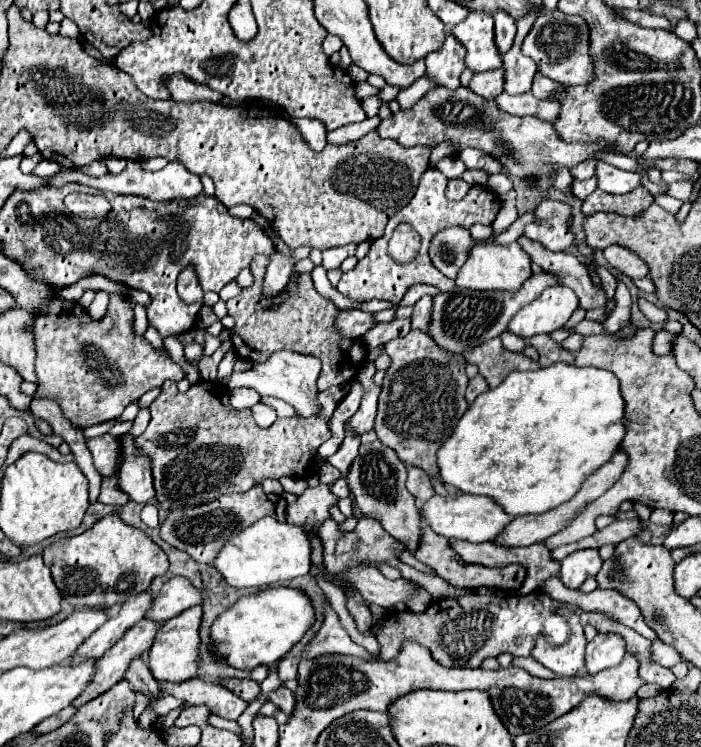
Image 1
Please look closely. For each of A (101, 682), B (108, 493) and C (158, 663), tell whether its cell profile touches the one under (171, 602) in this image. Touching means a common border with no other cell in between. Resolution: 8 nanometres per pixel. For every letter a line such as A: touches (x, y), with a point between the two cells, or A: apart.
A: touches (152, 620)
B: apart
C: touches (180, 613)

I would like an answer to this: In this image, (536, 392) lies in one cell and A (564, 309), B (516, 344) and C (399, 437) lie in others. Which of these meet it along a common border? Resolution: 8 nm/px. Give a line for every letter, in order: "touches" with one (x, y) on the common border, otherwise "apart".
A: apart
B: apart
C: touches (446, 439)

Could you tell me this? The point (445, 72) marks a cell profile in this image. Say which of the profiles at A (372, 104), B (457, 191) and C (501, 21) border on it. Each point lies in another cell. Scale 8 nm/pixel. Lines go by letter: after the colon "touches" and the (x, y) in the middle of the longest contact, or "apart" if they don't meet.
A: apart
B: apart
C: apart

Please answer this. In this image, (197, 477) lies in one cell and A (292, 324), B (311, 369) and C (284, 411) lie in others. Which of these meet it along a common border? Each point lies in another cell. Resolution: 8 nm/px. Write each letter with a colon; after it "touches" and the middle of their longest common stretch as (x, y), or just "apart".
A: touches (333, 385)
B: touches (320, 409)
C: touches (287, 417)

